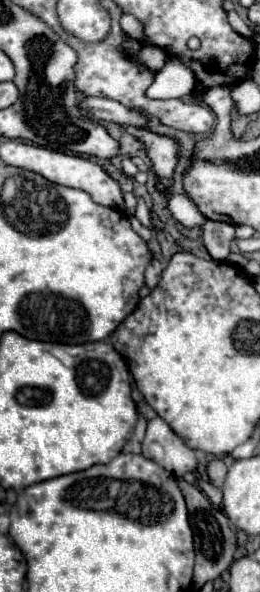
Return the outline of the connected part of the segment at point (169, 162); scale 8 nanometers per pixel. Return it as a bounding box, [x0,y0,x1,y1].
[125,125,177,193]

